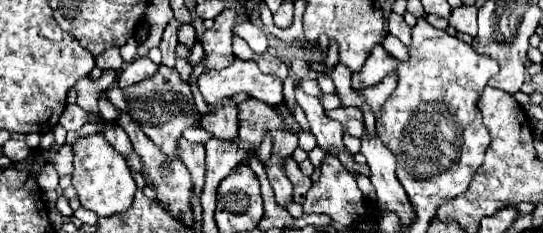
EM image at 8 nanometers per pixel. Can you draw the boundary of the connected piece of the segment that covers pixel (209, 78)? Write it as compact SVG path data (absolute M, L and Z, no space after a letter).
M235 58L231 66L219 72L203 72L197 84L209 104L217 104L239 92L249 92L253 98L271 106L283 102L283 82L275 76L263 74L253 60Z

